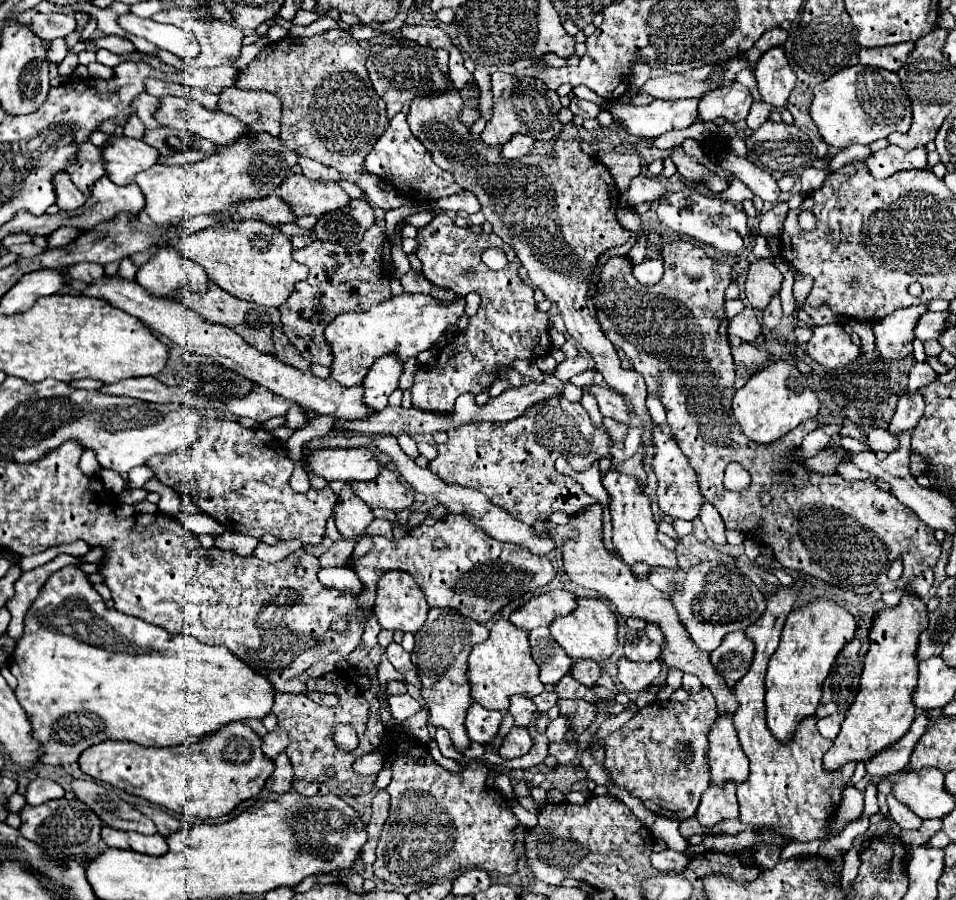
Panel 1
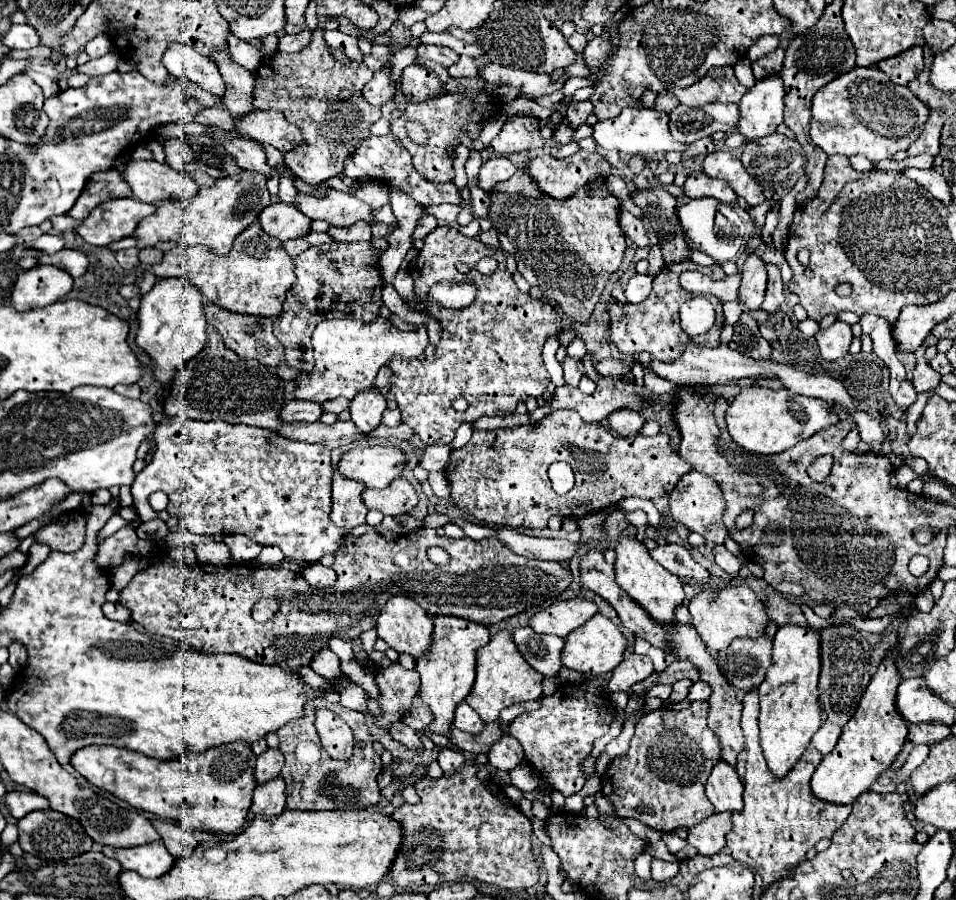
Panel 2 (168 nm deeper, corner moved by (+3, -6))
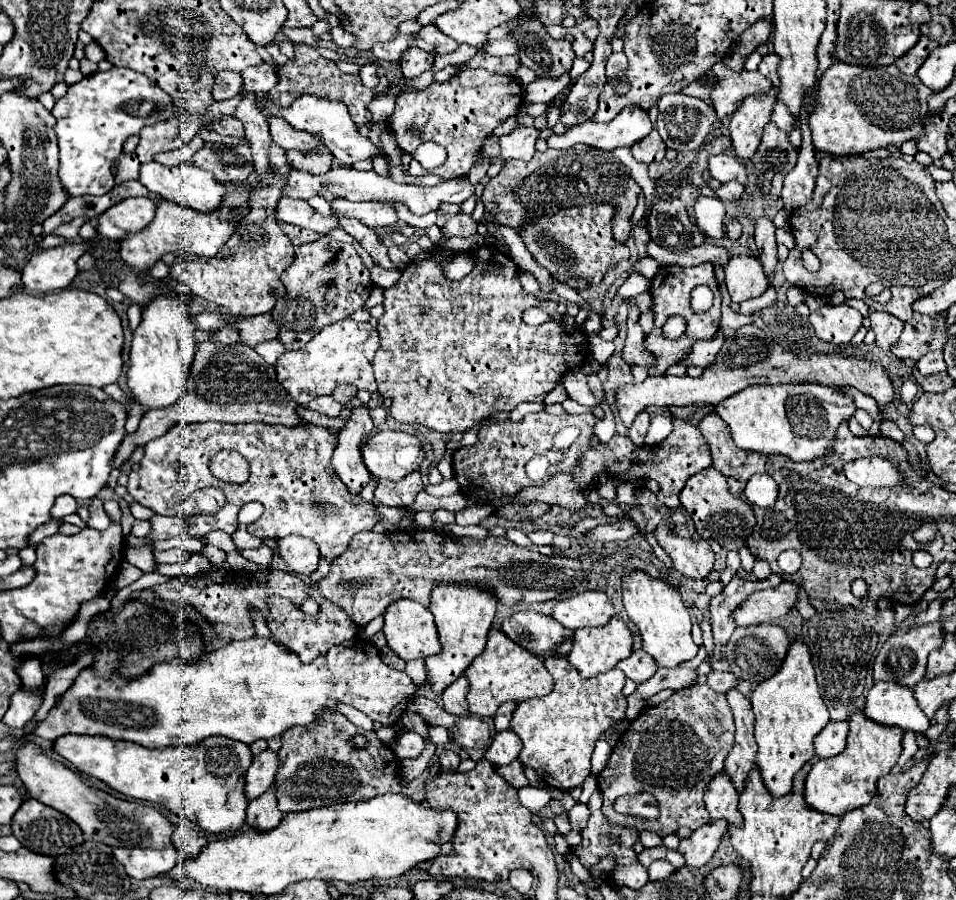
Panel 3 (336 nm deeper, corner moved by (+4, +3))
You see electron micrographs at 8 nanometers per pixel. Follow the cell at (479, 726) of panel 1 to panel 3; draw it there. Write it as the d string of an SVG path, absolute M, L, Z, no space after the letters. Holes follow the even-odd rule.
M459 677L453 685L449 685L443 695L441 695L441 701L443 701L443 707L447 713L451 715L469 715L469 709L467 709L467 701L465 701L465 695L469 691L469 683L465 677Z

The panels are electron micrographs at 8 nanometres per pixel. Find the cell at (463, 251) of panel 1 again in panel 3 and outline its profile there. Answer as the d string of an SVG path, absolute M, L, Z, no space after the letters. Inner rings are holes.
M435 245L433 251L431 251L431 257L427 259L415 259L411 261L403 271L401 271L401 277L399 281L385 289L385 301L383 301L383 307L385 307L385 313L383 317L379 319L377 323L377 331L379 331L379 337L381 337L381 347L377 349L375 353L375 359L373 359L373 369L375 369L375 379L377 379L377 385L379 385L379 393L383 397L391 397L393 399L393 405L389 409L389 413L393 415L395 421L399 423L419 423L427 429L433 429L433 431L439 431L439 433L457 433L457 431L467 431L469 427L477 425L481 419L493 415L495 411L513 411L517 403L523 403L523 401L535 401L535 403L543 403L545 395L547 395L547 381L559 381L561 375L569 369L575 369L581 365L581 361L587 357L587 351L579 351L579 347L587 347L587 341L585 341L585 335L581 331L571 331L571 333L565 333L561 331L557 319L559 319L559 313L555 311L558 303L555 301L539 301L535 299L533 295L527 295L519 283L519 275L517 275L517 265L505 255L501 253L499 249L491 249L491 247L481 247L479 253L477 253L477 259L475 259L475 267L471 271L471 275L467 275L465 279L461 281L449 281L445 275L443 275L443 265L451 263L455 257L459 255L459 251L455 249L449 249L449 247L443 247L443 245ZM529 307L541 307L545 309L549 315L553 315L547 323L539 325L539 327L527 327L523 321L521 321L521 313ZM573 359L573 361L571 361ZM423 379L427 379L431 385L425 387L423 385Z

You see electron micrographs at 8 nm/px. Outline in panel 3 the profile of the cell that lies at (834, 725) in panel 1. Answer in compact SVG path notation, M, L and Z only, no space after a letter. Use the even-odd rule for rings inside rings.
M829 721L825 729L815 737L815 755L819 759L823 757L833 757L843 751L845 747L845 737L847 737L849 725L847 721Z

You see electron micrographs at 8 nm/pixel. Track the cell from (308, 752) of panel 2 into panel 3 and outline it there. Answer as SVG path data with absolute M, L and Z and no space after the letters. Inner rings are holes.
M339 711L323 713L323 717L319 717L315 725L307 725L307 729L295 727L283 733L283 747L279 749L281 765L275 775L277 801L283 813L307 811L347 801L367 801L383 793L401 791L395 753L375 737L375 731L363 733L367 739L363 749L353 747L351 739L357 733L363 731Z

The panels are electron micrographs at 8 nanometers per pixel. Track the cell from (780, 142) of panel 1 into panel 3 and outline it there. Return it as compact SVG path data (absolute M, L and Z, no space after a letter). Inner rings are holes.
M775 123L765 125L765 133L761 139L755 157L751 157L749 165L759 173L789 173L797 161L797 147L791 145L785 131L781 131Z

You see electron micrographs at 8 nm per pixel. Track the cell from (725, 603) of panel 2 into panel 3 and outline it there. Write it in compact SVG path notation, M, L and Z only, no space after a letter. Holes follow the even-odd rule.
M791 581L781 583L775 589L755 591L747 597L745 603L737 605L731 611L731 617L737 627L773 623L783 617L797 601L797 585Z

